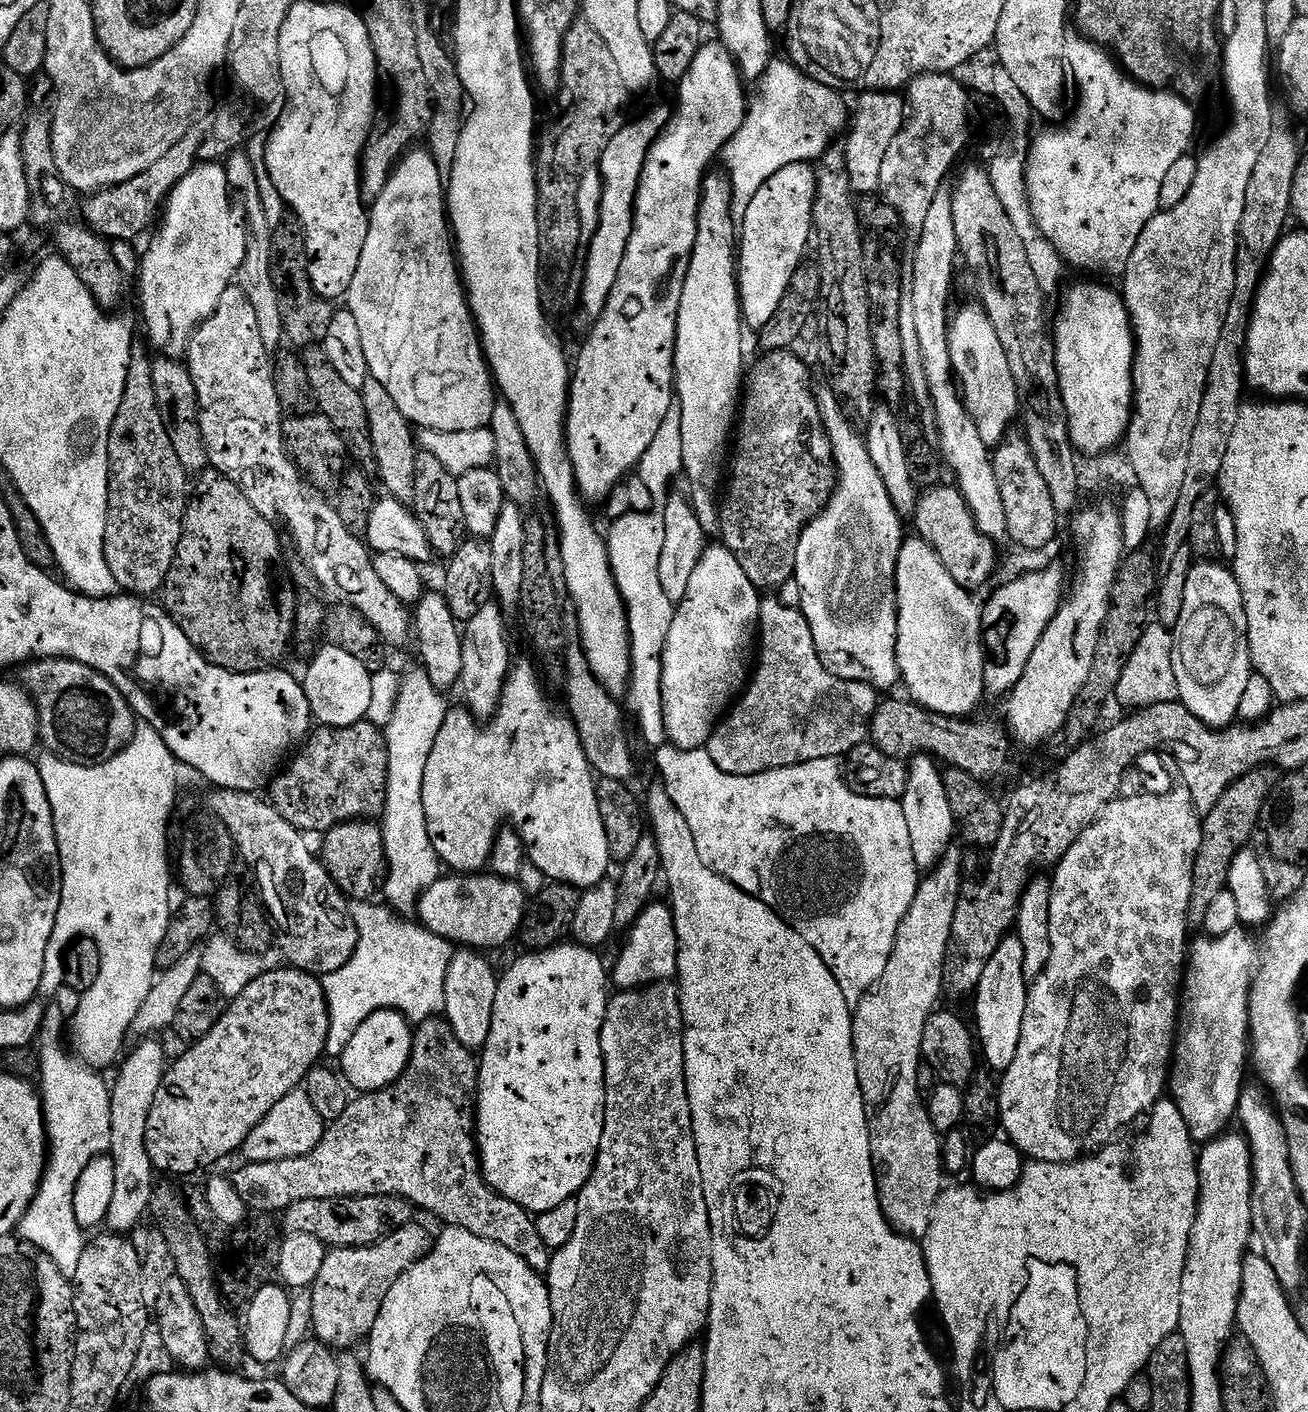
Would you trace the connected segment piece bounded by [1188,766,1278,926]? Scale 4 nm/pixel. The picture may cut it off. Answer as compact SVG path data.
M1275 767L1256 768L1231 784L1222 794L1218 806L1214 806L1214 810L1210 810L1203 817L1200 825L1202 846L1198 846L1198 854L1194 858L1194 878L1188 907L1189 925L1203 925L1206 910L1210 910L1210 902L1214 902L1214 898L1218 898L1218 894L1227 889L1230 866L1236 855L1249 847L1248 839L1255 832L1257 835L1260 816L1264 813L1264 803L1276 789L1277 779L1278 772Z

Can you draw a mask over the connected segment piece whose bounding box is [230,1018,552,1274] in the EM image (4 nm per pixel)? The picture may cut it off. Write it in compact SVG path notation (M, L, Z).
M447 1019L419 1021L406 1070L389 1088L349 1099L344 1113L325 1127L323 1138L310 1154L278 1162L241 1163L241 1168L231 1173L232 1185L238 1194L242 1194L242 1202L256 1214L283 1214L291 1204L306 1198L341 1200L343 1196L400 1196L419 1211L421 1208L437 1216L441 1225L461 1228L478 1238L498 1242L498 1246L514 1250L514 1254L518 1254L518 1258L525 1260L536 1272L547 1273L552 1252L538 1234L533 1213L493 1190L480 1170L474 1127L477 1087L477 1057L458 1042Z

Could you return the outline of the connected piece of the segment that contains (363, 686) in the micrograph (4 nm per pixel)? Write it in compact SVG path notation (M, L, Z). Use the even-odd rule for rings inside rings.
M324 646L302 675L313 717L326 728L345 728L361 723L372 708L372 676L370 669L362 666L358 658L346 654L346 650Z

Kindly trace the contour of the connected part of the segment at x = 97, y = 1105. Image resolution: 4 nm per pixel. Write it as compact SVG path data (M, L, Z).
M49 1001L45 1005L43 1020L36 1039L40 1056L40 1096L44 1105L44 1130L46 1133L46 1163L40 1184L36 1187L33 1197L24 1217L20 1219L18 1229L19 1239L32 1244L40 1252L45 1252L54 1262L61 1274L70 1282L74 1274L78 1274L78 1262L82 1258L82 1250L86 1243L85 1229L80 1227L78 1218L74 1218L74 1190L78 1186L78 1178L82 1178L82 1170L90 1166L90 1162L99 1156L111 1153L110 1146L110 1106L112 1098L108 1084L99 1077L95 1069L78 1060L66 1047L66 1017L59 1004Z

